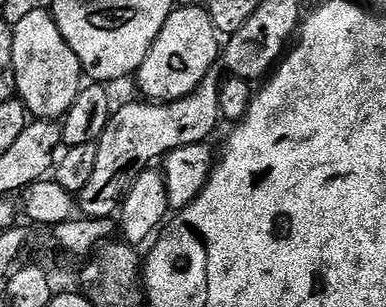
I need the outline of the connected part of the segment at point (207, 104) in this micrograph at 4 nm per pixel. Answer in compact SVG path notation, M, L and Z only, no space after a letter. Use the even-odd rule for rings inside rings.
M206 74L201 84L197 84L197 88L189 92L189 96L175 102L136 100L112 113L109 124L97 143L97 165L93 168L93 176L77 195L78 209L86 217L111 218L118 215L127 189L135 183L135 177L142 170L158 163L170 150L210 139L210 134L215 130L215 118L219 114L221 78L217 74Z

